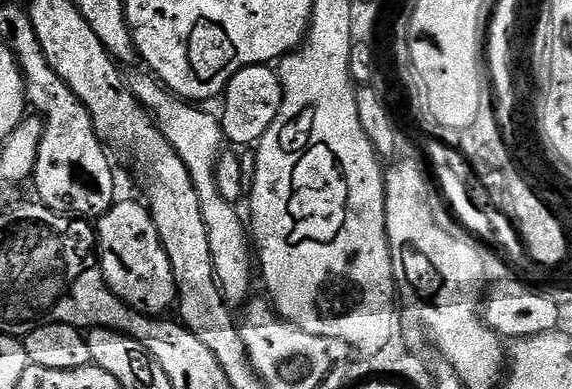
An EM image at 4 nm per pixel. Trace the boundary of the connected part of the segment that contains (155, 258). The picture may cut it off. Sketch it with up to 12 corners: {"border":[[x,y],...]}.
{"border":[[148,207],[96,221],[109,289],[144,316],[174,307],[175,274]]}

